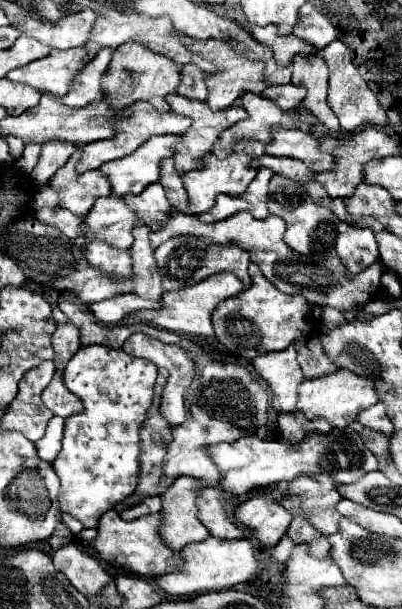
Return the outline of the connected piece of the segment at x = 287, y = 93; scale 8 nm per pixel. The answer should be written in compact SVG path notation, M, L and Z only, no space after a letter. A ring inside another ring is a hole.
M286 84L286 86L270 86L262 92L262 96L274 100L276 104L280 104L280 108L284 110L292 110L292 108L300 108L300 102L304 98L306 90L294 84Z

